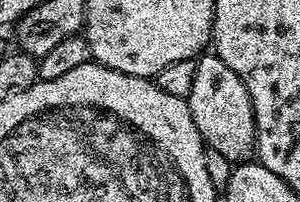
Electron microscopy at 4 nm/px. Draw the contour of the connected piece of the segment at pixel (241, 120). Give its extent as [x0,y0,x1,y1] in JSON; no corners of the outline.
[188,53,256,165]

